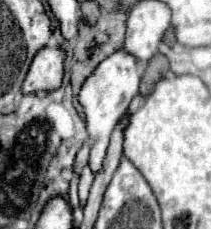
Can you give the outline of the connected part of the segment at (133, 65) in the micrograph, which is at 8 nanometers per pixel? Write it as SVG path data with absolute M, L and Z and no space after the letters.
M119 48L111 56L107 56L101 64L97 64L97 68L85 78L85 82L79 90L77 98L85 112L87 132L95 140L95 144L91 148L91 158L89 158L89 166L93 172L99 172L99 168L101 168L101 162L103 162L107 146L109 146L109 136L111 136L115 124L125 114L131 98L135 94L139 94L141 70L143 70L143 64L131 52L127 52L125 48Z

